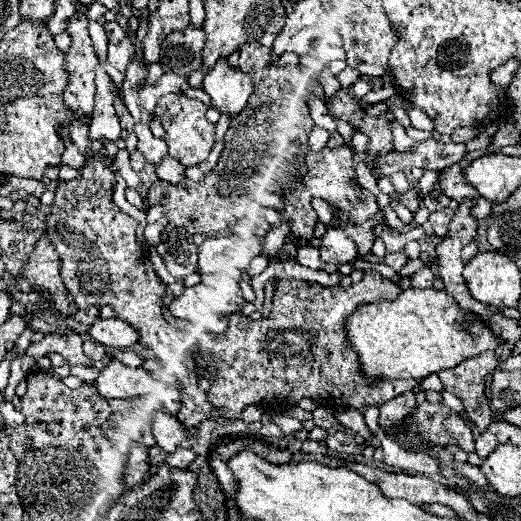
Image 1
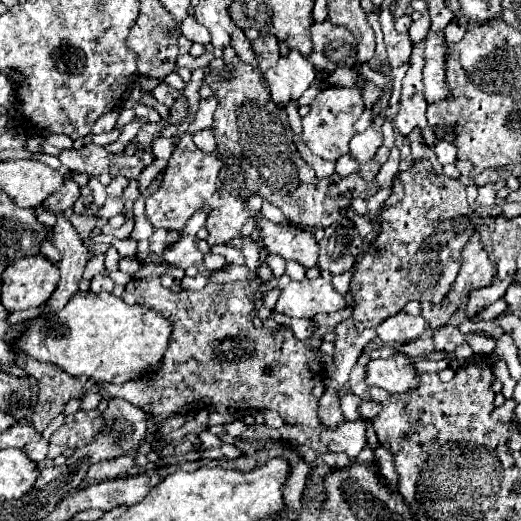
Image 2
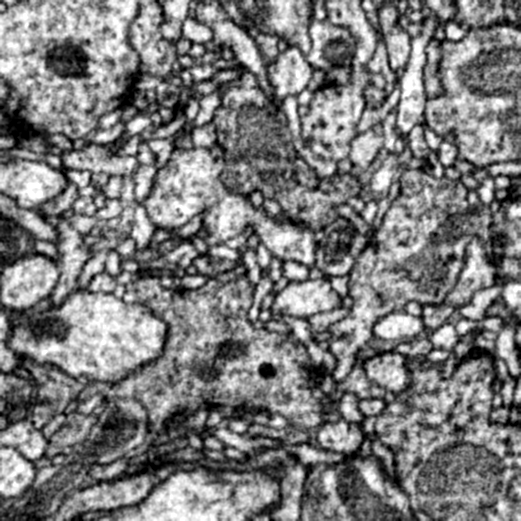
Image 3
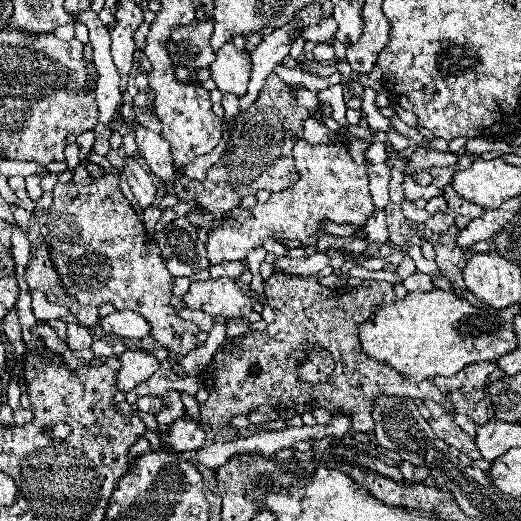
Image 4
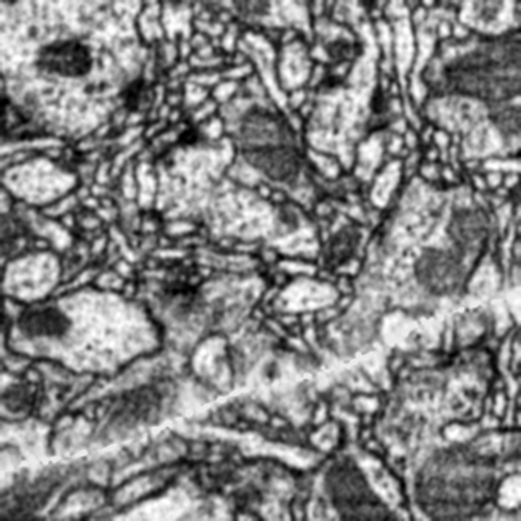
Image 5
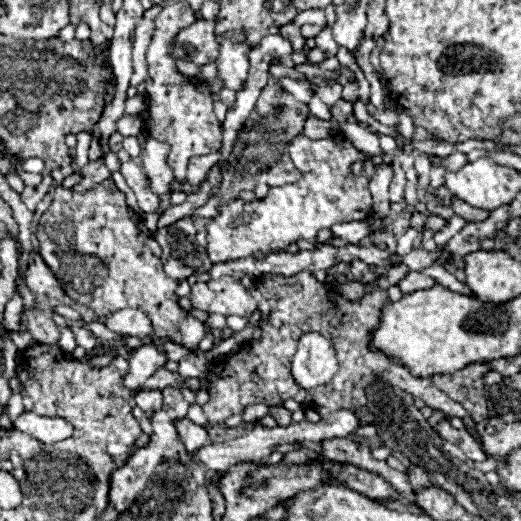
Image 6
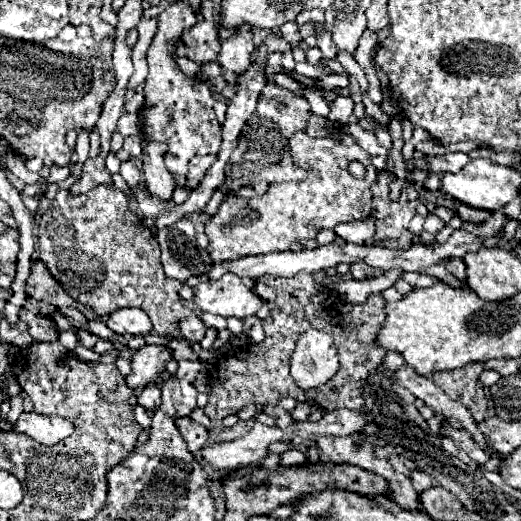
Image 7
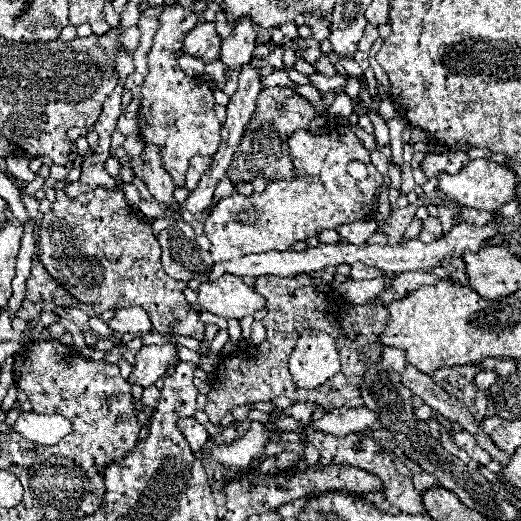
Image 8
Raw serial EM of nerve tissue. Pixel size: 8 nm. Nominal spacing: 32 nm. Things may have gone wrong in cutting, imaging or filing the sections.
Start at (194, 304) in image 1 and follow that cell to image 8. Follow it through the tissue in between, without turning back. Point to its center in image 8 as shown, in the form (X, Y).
(229, 298)

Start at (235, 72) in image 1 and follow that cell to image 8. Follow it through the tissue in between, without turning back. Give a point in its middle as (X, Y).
(237, 51)

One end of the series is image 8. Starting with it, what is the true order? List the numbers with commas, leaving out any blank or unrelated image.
8, 7, 6, 5, 4, 3, 2, 1

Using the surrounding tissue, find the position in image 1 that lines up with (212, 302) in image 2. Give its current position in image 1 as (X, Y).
(311, 297)

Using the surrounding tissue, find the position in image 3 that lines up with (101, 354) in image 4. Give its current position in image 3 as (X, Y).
(419, 354)

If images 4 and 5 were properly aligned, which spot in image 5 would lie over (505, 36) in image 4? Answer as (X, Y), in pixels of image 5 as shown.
(21, 34)

